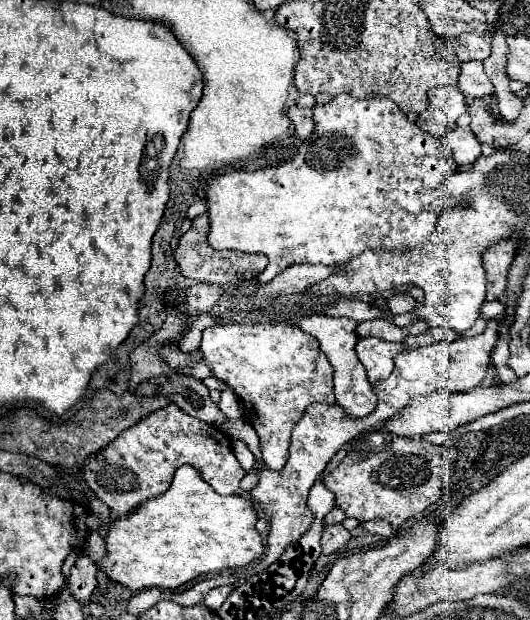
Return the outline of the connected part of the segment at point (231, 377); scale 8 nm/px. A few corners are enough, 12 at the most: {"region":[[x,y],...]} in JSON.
{"region":[[291,323],[203,331],[201,357],[243,401],[273,469],[333,367]]}

